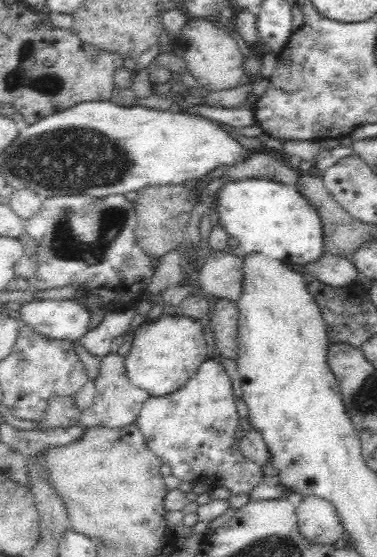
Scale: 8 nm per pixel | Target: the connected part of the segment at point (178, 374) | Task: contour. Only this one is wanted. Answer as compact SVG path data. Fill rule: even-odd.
M178 314L162 315L141 324L134 333L130 353L125 357L125 368L130 381L152 397L162 397L179 390L198 371L200 364L211 357L202 324L203 321Z

